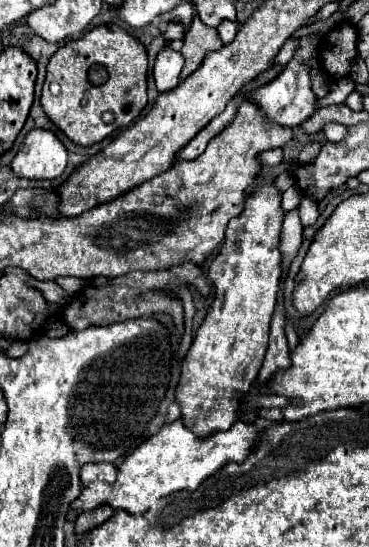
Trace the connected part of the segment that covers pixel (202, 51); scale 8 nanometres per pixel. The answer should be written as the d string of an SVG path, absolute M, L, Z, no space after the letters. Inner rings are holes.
M194 16L188 34L184 36L184 46L182 46L182 56L186 58L184 70L180 74L180 78L188 78L204 60L206 52L210 50L218 50L222 48L222 40L216 32L216 28L210 28L206 24L202 24L202 20L198 16Z

